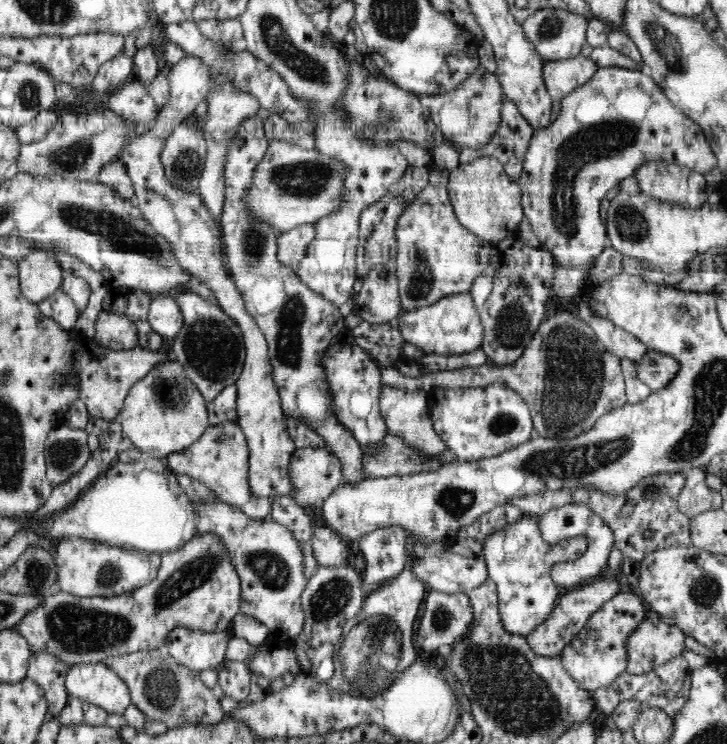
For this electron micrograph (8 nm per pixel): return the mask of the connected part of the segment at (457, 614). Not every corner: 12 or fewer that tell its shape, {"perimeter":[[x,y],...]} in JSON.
{"perimeter":[[426,592],[415,633],[426,650],[452,645],[472,623],[466,593]]}

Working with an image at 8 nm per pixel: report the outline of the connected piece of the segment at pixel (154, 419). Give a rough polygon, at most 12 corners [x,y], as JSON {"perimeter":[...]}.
{"perimeter":[[176,360],[152,368],[115,420],[165,461],[209,425]]}

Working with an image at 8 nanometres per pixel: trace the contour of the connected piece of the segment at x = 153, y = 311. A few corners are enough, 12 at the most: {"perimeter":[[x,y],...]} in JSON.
{"perimeter":[[174,295],[153,297],[153,332],[174,339],[184,317]]}

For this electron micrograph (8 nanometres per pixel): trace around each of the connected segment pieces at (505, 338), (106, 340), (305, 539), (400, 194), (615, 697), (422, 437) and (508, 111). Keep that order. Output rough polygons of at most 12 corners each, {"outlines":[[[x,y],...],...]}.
{"outlines":[[[516,230],[470,288],[482,349],[514,364],[546,319],[556,263]],[[102,311],[94,343],[124,351],[139,347],[137,327]],[[270,496],[269,520],[286,525],[304,555],[303,573],[319,567],[311,543],[311,519],[289,496]],[[410,165],[360,214],[358,276],[395,260],[399,214],[447,172]],[[680,654],[646,674],[591,692],[608,714],[623,700],[680,713],[692,664]],[[382,385],[388,434],[425,458],[448,448],[430,418],[428,394]],[[502,96],[500,126],[479,149],[458,147],[459,162],[500,161],[519,181],[535,131]]]}

